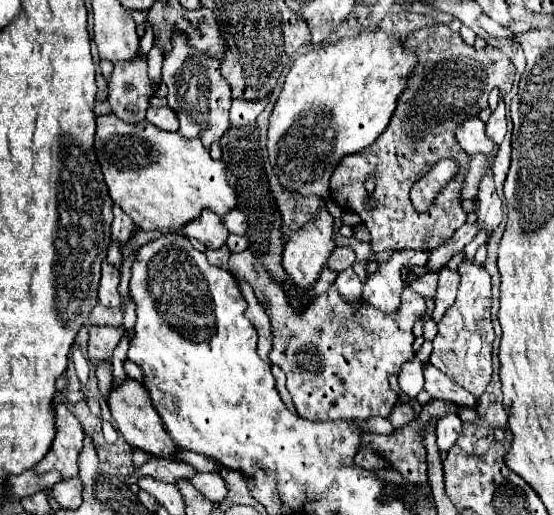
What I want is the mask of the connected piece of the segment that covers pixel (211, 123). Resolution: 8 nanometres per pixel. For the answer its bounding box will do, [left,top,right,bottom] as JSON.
[162,28,230,148]

